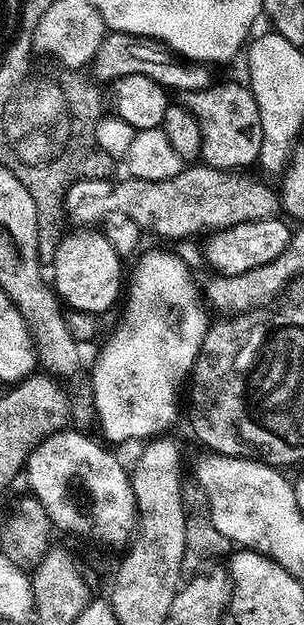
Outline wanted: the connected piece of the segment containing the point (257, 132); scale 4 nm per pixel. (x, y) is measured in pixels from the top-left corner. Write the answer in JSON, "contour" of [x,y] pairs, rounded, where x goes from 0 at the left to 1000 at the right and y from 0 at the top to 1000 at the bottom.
{"contour":[[[799,130],[724,131],[681,138],[671,144],[622,144],[602,152],[602,168],[651,192],[664,205],[668,264],[701,266],[707,272],[789,275],[799,266],[845,258],[862,234],[862,186],[849,186],[849,166]]]}

